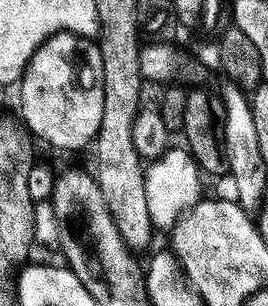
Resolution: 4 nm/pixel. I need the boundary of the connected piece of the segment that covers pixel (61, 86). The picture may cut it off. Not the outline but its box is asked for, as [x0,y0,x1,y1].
[23,30,103,144]

